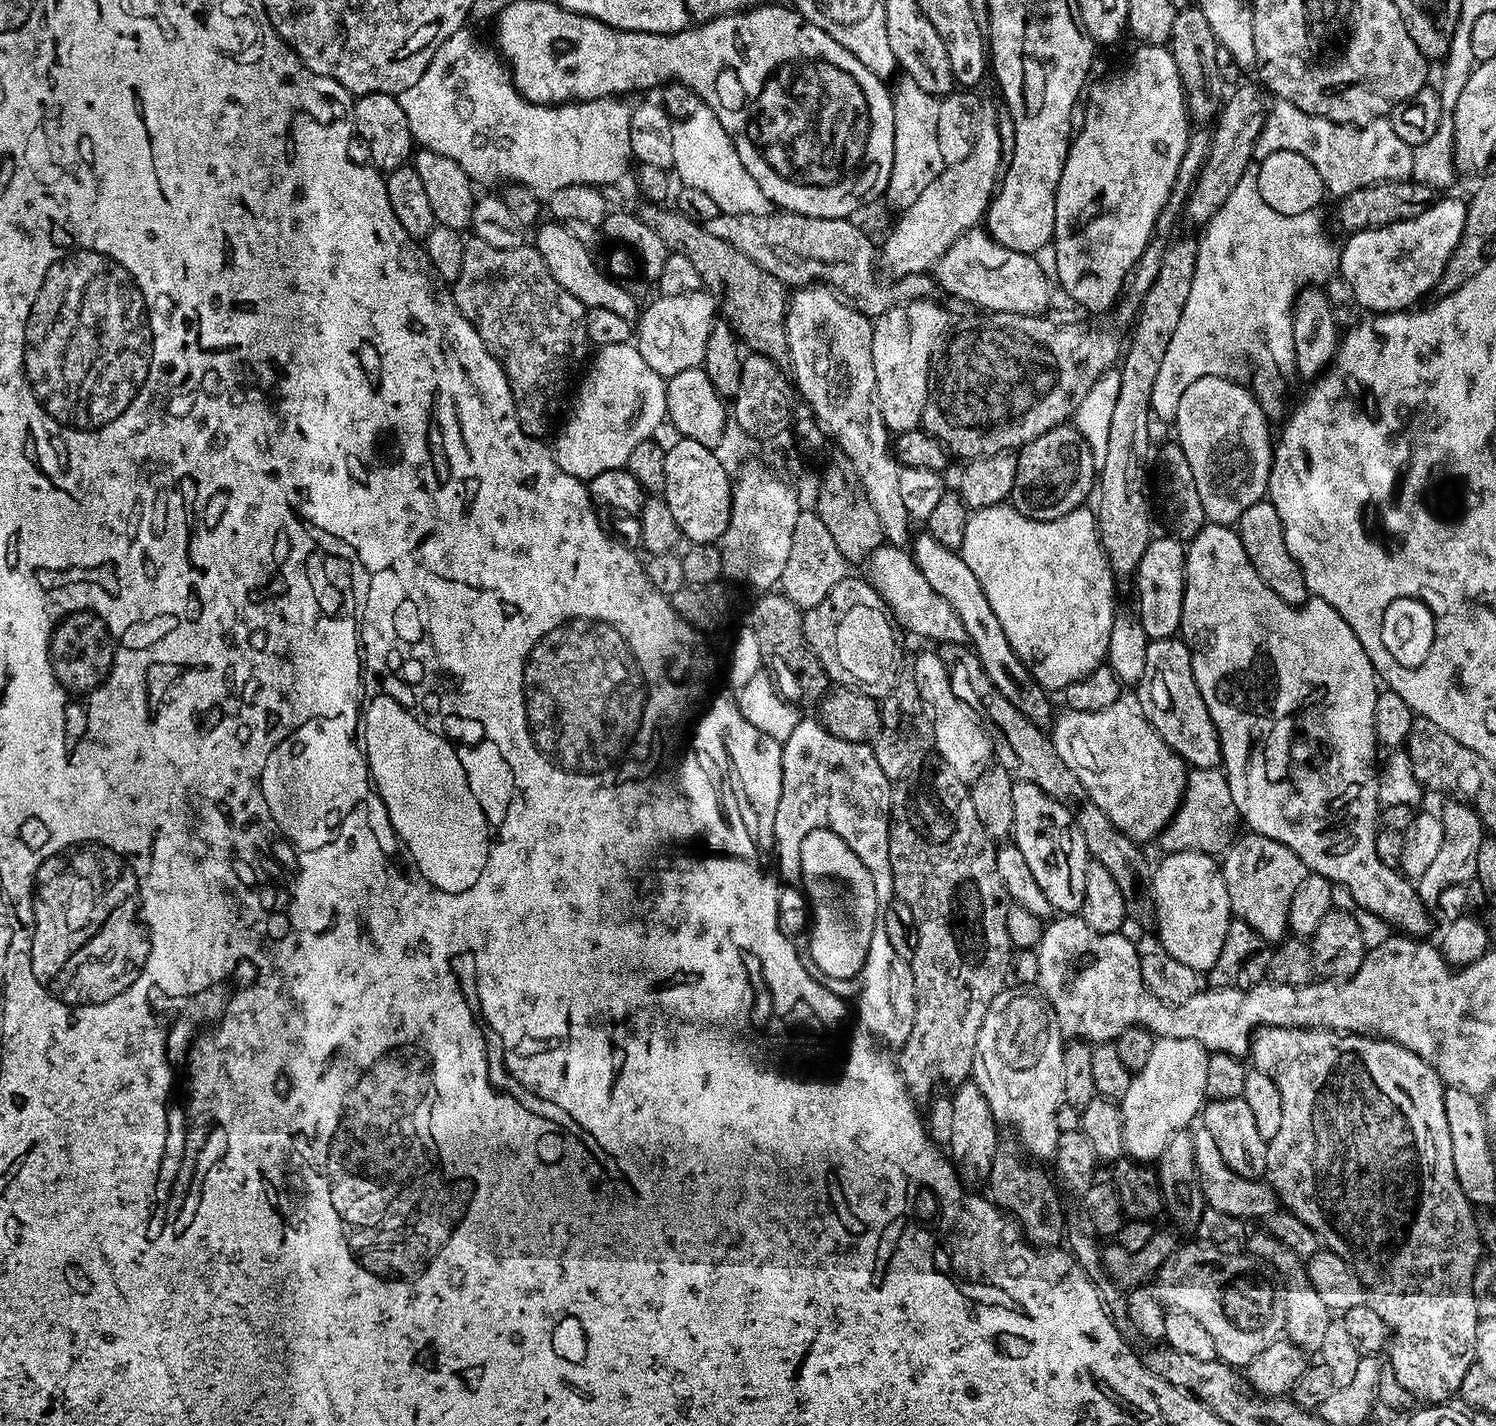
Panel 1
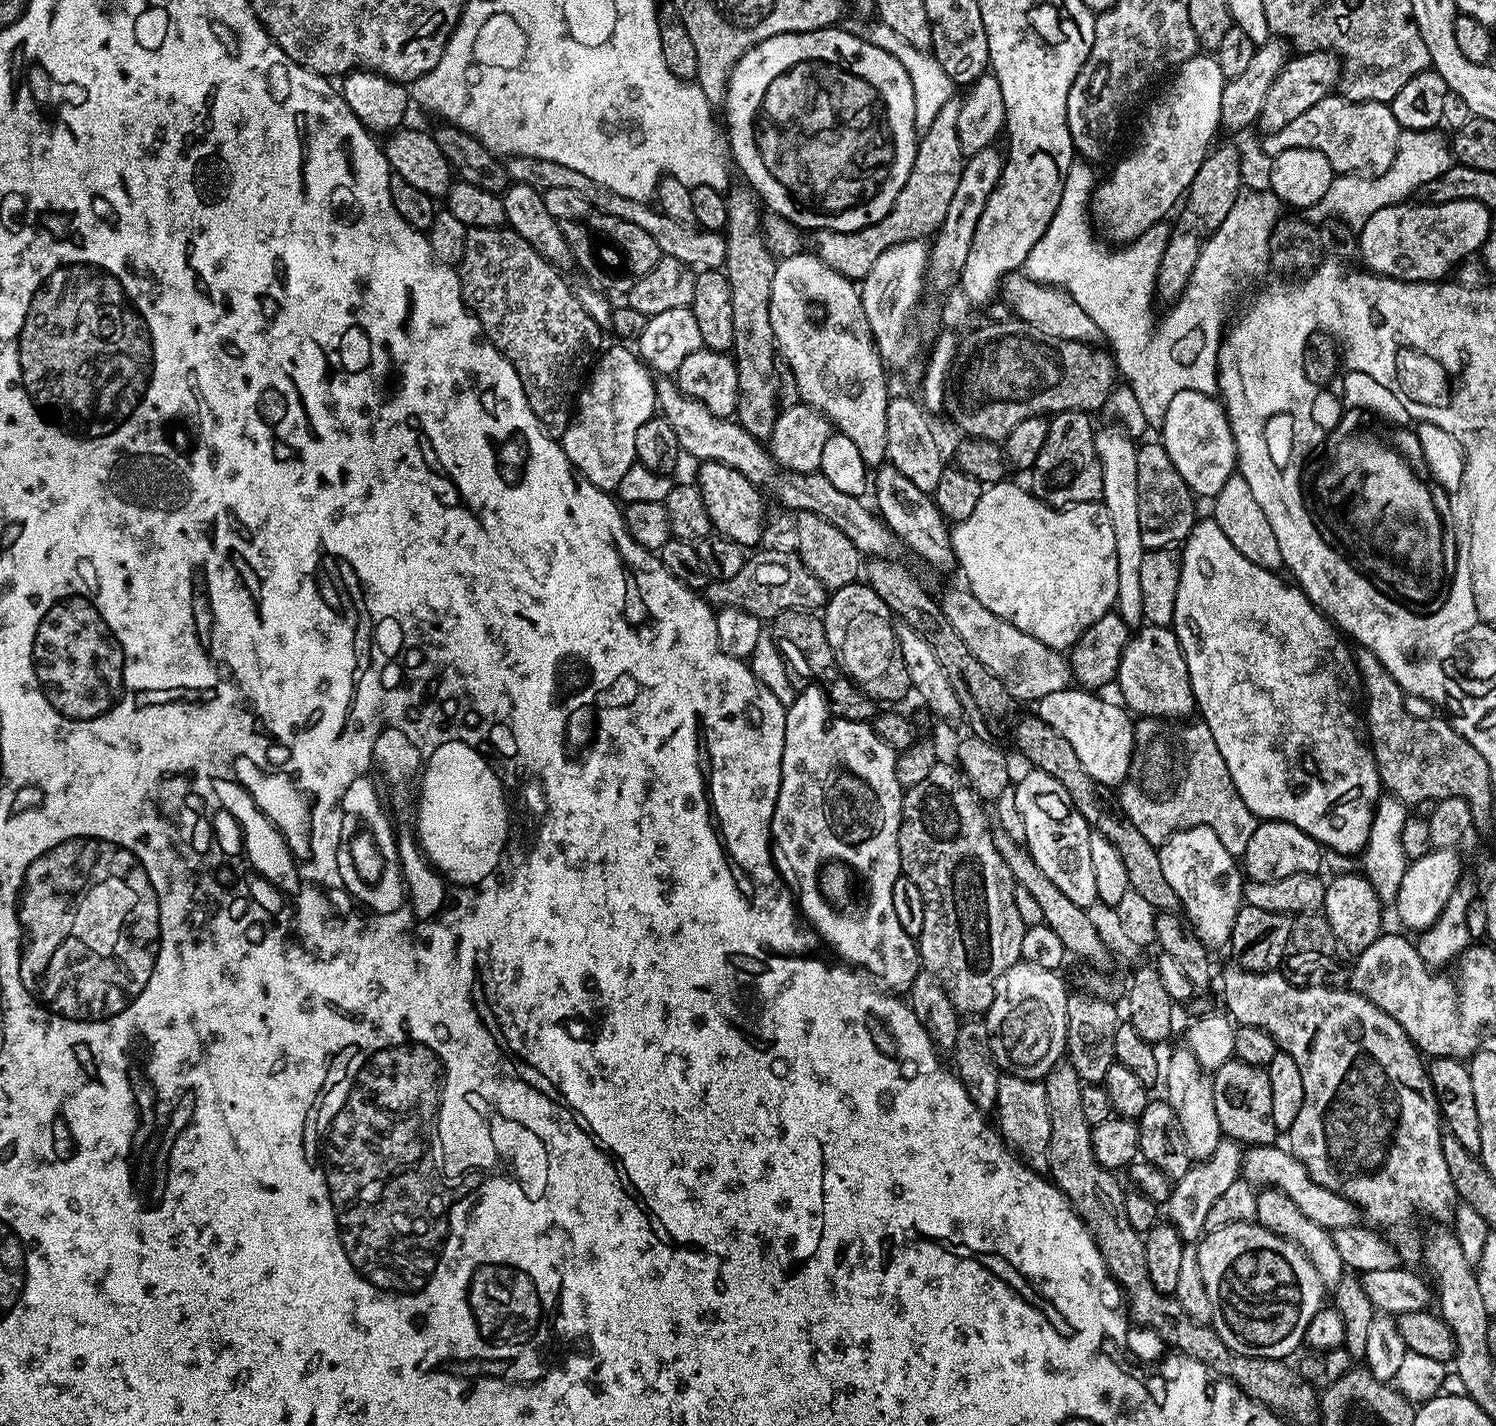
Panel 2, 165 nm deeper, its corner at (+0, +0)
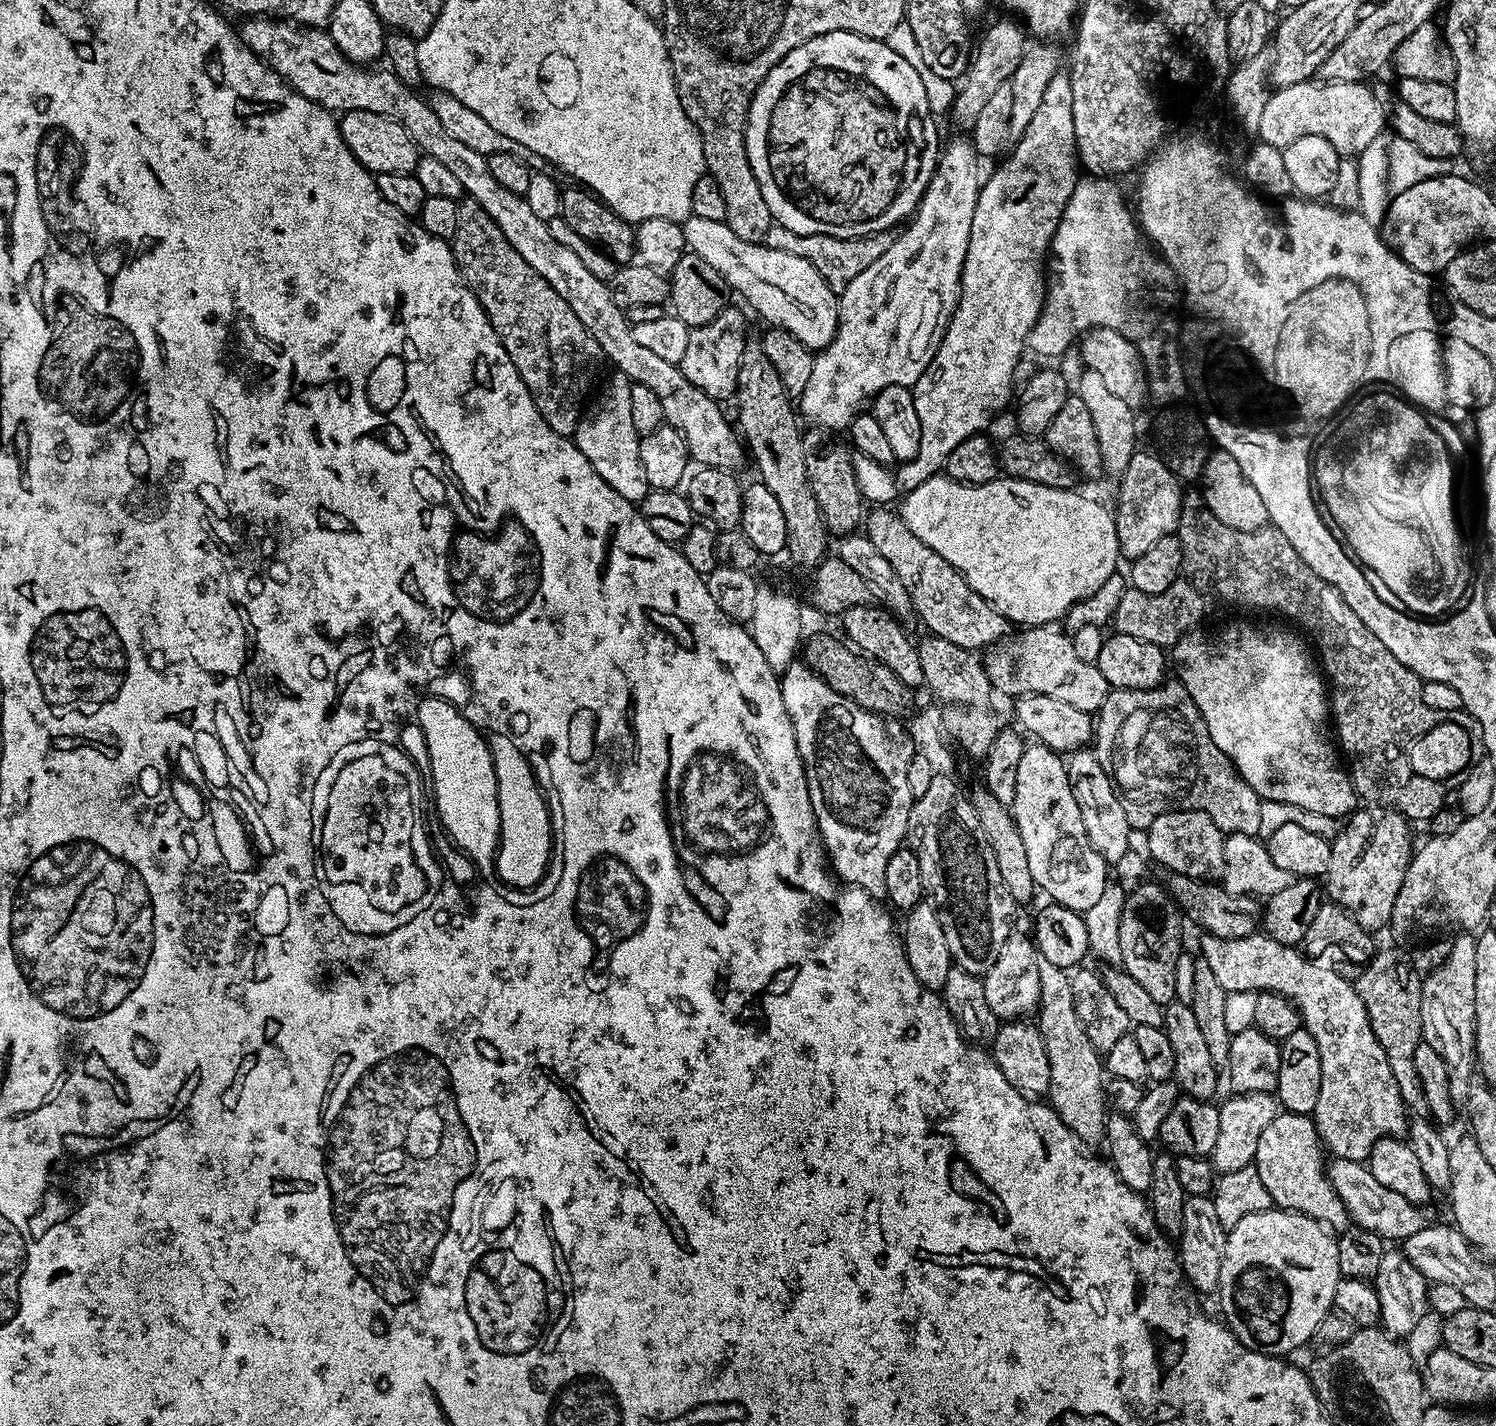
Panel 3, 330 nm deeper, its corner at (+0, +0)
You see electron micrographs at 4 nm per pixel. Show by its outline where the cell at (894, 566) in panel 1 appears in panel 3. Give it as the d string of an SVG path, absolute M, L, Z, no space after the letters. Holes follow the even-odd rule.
M1028 626L1015 636L1009 634L983 653L984 669L993 689L1004 696L1019 698L1046 694L1058 702L1070 702L1074 710L1099 713L1110 691L1102 670L1091 659L1083 660L1072 645L1073 637L1056 626Z

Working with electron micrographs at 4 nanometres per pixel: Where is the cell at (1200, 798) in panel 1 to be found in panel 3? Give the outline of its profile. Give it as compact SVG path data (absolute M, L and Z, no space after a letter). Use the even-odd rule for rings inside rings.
M1169 679L1150 690L1111 689L1094 720L1094 751L1098 762L1102 762L1112 777L1118 802L1122 802L1122 810L1133 830L1147 830L1154 818L1167 812L1205 812L1221 833L1257 835L1261 821L1260 796L1236 773L1230 758L1214 746L1210 730L1198 706L1194 706L1194 698L1190 698L1179 679Z

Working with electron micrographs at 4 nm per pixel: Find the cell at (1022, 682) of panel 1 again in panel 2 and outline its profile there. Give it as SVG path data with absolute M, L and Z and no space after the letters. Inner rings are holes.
M887 462L875 469L876 477L871 477L870 488L876 491L875 511L890 526L890 530L896 535L901 545L908 548L916 556L921 556L932 568L940 572L948 572L957 567L952 534L949 521L938 510L936 501L929 493L918 490L906 474L900 473L893 464Z

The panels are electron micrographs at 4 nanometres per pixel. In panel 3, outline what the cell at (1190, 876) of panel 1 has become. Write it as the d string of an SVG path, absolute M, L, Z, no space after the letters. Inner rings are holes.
M1167 812L1162 814L1158 818L1154 818L1154 822L1146 830L1146 836L1148 836L1147 855L1153 861L1156 859L1158 863L1165 864L1169 873L1177 872L1197 878L1208 878L1213 875L1211 872L1219 873L1224 867L1224 859L1220 856L1222 833L1219 826L1205 812Z

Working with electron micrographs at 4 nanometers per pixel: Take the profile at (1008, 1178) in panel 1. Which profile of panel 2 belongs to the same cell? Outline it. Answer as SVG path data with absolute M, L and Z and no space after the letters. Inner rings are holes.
M1001 1075L994 1115L996 1115L995 1123L998 1125L998 1131L1004 1137L1004 1143L1017 1153L1029 1168L1047 1169L1050 1146L1050 1106L1046 1106L1044 1084L1039 1080Z

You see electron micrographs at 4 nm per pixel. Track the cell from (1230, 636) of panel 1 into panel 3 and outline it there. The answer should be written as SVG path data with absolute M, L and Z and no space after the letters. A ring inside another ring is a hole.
M1228 624L1221 632L1216 632L1213 636L1207 636L1206 633L1200 631L1185 632L1183 638L1171 649L1170 656L1171 659L1173 656L1180 663L1178 679L1181 684L1186 686L1190 698L1194 698L1194 706L1198 706L1198 710L1202 714L1202 718L1210 730L1210 738L1214 738L1214 746L1218 746L1218 750L1222 750L1222 754L1226 754L1226 758L1230 758L1230 762L1236 767L1236 773L1256 791L1261 801L1273 800L1274 802L1290 803L1293 806L1300 806L1302 810L1312 810L1317 814L1337 818L1347 817L1357 811L1358 797L1352 785L1352 777L1345 771L1342 764L1336 761L1338 748L1330 735L1329 725L1328 728L1324 725L1327 720L1328 723L1330 720L1330 704L1326 699L1326 680L1318 671L1317 661L1310 651L1309 645L1307 643L1304 645L1294 633L1287 632L1284 628L1271 628L1268 624Z

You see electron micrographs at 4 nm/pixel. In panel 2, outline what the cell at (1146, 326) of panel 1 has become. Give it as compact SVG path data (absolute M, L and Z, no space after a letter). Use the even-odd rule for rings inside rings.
M1219 144L1209 151L1202 166L1198 166L1198 174L1194 174L1194 182L1190 182L1183 197L1180 217L1177 218L1176 225L1171 225L1168 233L1168 245L1162 254L1160 270L1156 275L1156 296L1168 300L1167 302L1175 302L1184 295L1205 240L1220 229L1222 222L1226 222L1226 214L1230 214L1230 209L1234 207L1234 202L1242 191L1240 152L1232 144Z

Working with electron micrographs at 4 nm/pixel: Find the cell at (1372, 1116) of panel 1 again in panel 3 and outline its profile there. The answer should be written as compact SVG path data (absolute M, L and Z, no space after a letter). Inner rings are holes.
M1253 934L1241 940L1223 940L1209 935L1203 939L1200 944L1204 951L1201 952L1202 958L1210 962L1210 970L1214 970L1224 992L1273 992L1285 996L1300 1012L1303 1028L1312 1035L1314 1042L1318 1042L1318 1054L1322 1054L1322 1090L1318 1090L1318 1106L1314 1106L1310 1115L1316 1122L1321 1145L1333 1157L1364 1162L1372 1155L1372 1148L1379 1140L1405 1135L1410 1120L1404 1099L1398 1094L1394 1070L1390 1070L1390 1062L1386 1062L1386 1050L1382 1050L1378 1038L1374 1038L1366 1006L1362 1006L1362 998L1358 998L1353 981L1334 974L1334 970L1318 966L1299 947L1274 942L1274 938L1263 934Z

